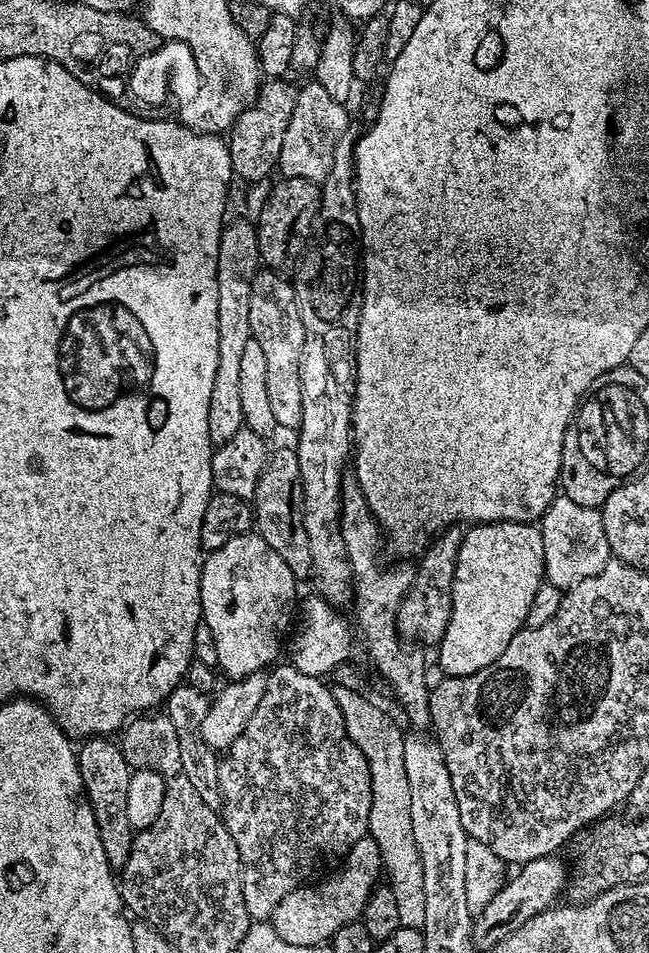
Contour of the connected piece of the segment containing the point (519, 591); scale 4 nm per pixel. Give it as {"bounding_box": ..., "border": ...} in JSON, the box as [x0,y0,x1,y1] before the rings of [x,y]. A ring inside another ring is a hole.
{"bounding_box":[438,520,544,676],"border":[[[493,520],[491,524],[473,523],[464,533],[456,559],[456,580],[452,583],[452,613],[446,634],[438,645],[440,668],[444,676],[465,676],[490,666],[510,646],[510,638],[525,627],[520,616],[528,616],[530,602],[538,594],[544,574],[542,534],[535,523]]]}

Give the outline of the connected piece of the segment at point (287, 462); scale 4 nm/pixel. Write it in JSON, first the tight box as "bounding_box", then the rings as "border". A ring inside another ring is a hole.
{"bounding_box":[250,447,311,578],"border":[[[295,447],[280,448],[277,452],[275,449],[269,455],[250,503],[254,509],[254,532],[266,540],[297,578],[311,577],[310,538],[306,538],[304,491]]]}

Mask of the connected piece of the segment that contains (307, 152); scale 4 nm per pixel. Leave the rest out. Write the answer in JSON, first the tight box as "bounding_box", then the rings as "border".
{"bounding_box":[278,82,349,184],"border":[[[309,82],[296,94],[294,114],[290,114],[290,126],[286,126],[286,134],[282,137],[282,154],[278,165],[281,177],[306,178],[310,182],[320,184],[328,174],[330,166],[334,166],[334,150],[338,142],[349,131],[348,112],[343,103],[330,94],[318,83]]]}

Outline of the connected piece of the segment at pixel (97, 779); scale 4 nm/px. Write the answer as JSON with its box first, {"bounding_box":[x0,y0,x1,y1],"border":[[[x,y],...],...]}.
{"bounding_box":[76,736,134,870],"border":[[[94,736],[85,739],[81,744],[84,745],[79,745],[76,761],[82,774],[82,786],[90,802],[90,810],[94,810],[94,822],[98,822],[98,838],[102,838],[102,851],[113,870],[123,870],[126,858],[130,856],[134,835],[126,811],[126,790],[130,787],[133,769],[115,739]]]}

